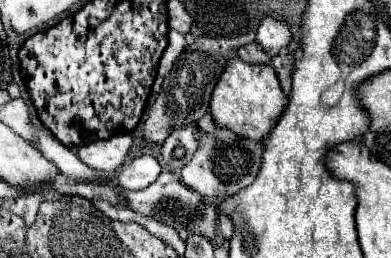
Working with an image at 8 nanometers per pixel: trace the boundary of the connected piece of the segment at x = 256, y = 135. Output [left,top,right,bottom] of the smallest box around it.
[210,57,288,141]

